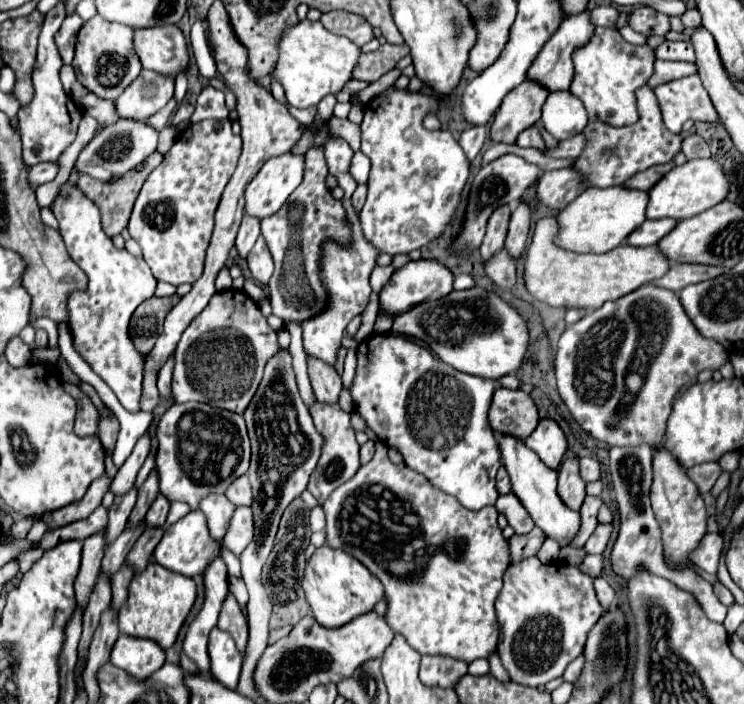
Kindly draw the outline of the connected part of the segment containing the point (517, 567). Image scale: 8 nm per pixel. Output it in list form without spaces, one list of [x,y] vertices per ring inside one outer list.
[[[536,556],[512,564],[504,574],[504,586],[496,598],[496,616],[502,626],[498,656],[502,666],[510,672],[512,682],[538,688],[560,678],[566,666],[582,654],[586,636],[602,612],[594,590],[594,578],[580,572],[576,566],[564,566],[560,562],[544,564]]]

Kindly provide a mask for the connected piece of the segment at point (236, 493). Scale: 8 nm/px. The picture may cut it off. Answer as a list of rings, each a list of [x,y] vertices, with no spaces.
[[[242,476],[240,480],[234,480],[232,488],[228,488],[226,496],[236,506],[252,506],[254,494],[252,494],[252,486],[250,486],[248,476]]]

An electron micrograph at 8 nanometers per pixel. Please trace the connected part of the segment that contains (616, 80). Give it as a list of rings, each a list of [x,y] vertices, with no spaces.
[[[596,28],[592,38],[574,50],[574,78],[570,92],[582,100],[590,120],[600,120],[608,126],[628,126],[638,122],[636,90],[642,88],[654,74],[654,50],[650,46],[628,44],[614,28]]]

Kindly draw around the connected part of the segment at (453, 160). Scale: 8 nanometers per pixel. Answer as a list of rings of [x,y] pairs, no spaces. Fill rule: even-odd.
[[[390,86],[364,104],[364,122],[362,122],[362,152],[372,160],[372,170],[368,178],[368,198],[360,212],[360,222],[364,234],[380,252],[388,254],[408,254],[416,248],[426,246],[430,240],[440,236],[450,222],[460,192],[468,180],[468,158],[464,156],[460,144],[450,132],[430,132],[422,126],[422,120],[428,114],[438,110],[438,96],[424,92],[410,92],[408,88]]]

